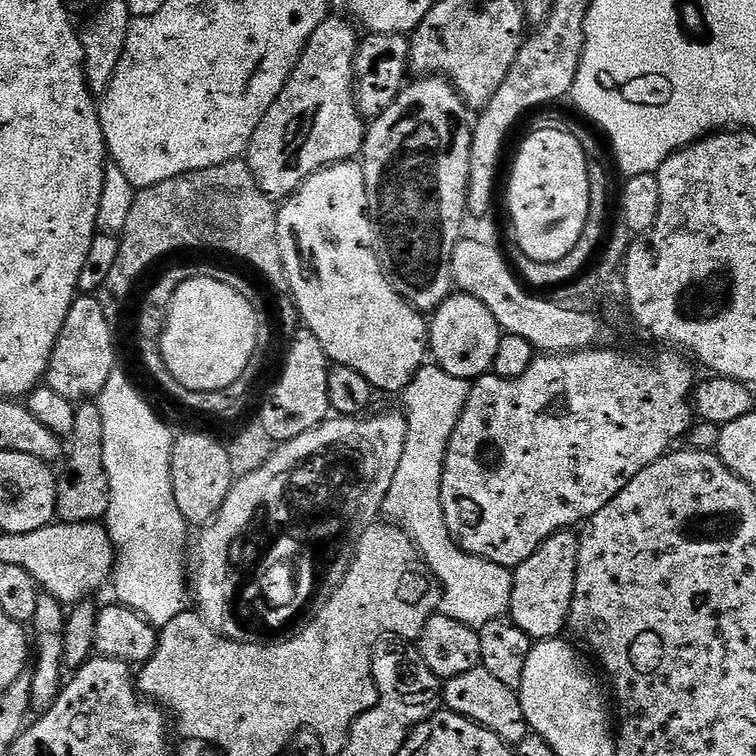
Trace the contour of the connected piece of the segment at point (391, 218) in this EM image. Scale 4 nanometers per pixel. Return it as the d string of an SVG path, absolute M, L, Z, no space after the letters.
M435 74L425 75L423 78L413 79L411 83L401 92L399 98L394 101L388 108L386 120L392 123L392 133L389 134L388 140L396 144L388 152L388 161L384 164L384 181L380 184L380 220L378 216L378 255L384 271L387 272L389 280L396 288L396 293L405 302L412 305L417 312L431 314L440 307L440 303L447 296L453 295L454 285L452 280L452 255L456 245L462 239L460 231L464 228L464 216L468 207L468 179L470 178L470 166L472 165L472 153L474 151L474 135L472 136L472 124L468 121L470 109L464 100L460 97L459 92L452 83L445 80L443 76Z

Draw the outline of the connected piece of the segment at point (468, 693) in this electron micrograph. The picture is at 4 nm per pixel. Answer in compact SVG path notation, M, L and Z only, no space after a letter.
M482 666L447 681L443 685L443 703L447 711L457 712L459 716L489 728L509 746L520 744L530 734L517 689L502 686L502 682Z

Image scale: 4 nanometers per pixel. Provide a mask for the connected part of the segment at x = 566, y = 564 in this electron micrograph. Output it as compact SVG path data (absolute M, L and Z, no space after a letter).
M565 530L556 533L544 542L535 554L518 565L512 572L512 607L510 619L528 635L533 642L541 640L555 640L561 635L563 628L567 629L572 614L572 599L576 585L576 567L578 566L578 550L580 541L577 533Z

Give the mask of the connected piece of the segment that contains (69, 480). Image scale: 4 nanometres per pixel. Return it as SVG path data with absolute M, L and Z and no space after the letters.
M84 402L76 408L74 434L70 437L70 455L67 460L68 469L64 476L62 472L59 477L56 490L57 517L66 524L95 524L103 521L110 510L110 478L104 465L104 435L99 403Z

